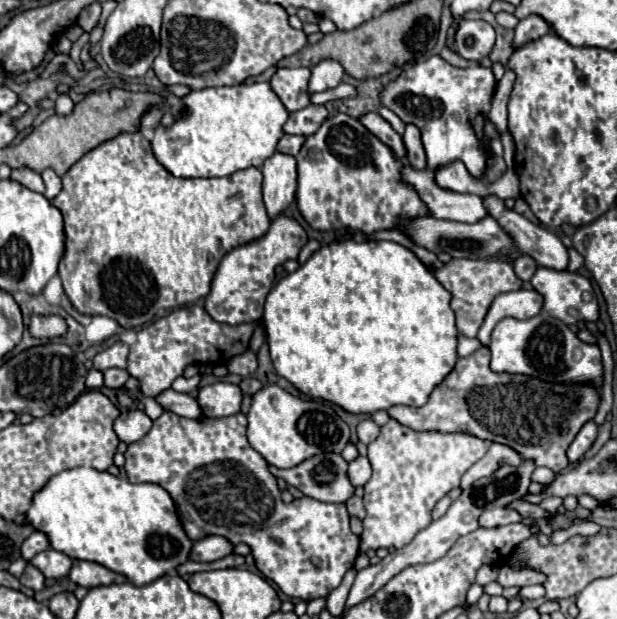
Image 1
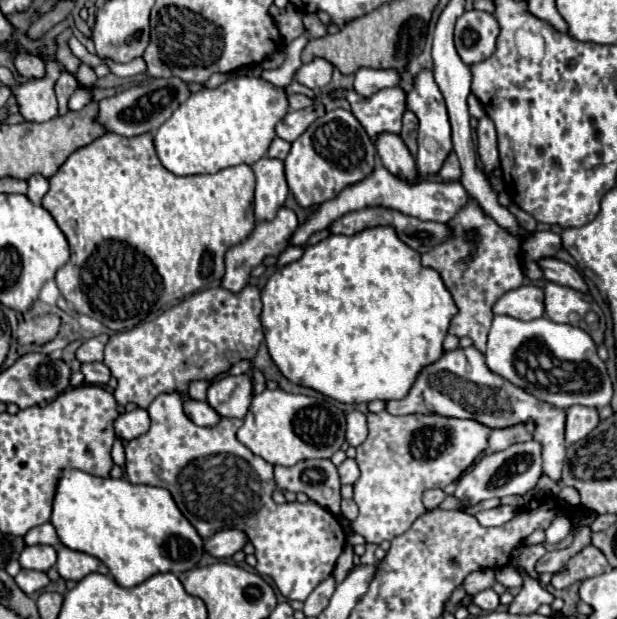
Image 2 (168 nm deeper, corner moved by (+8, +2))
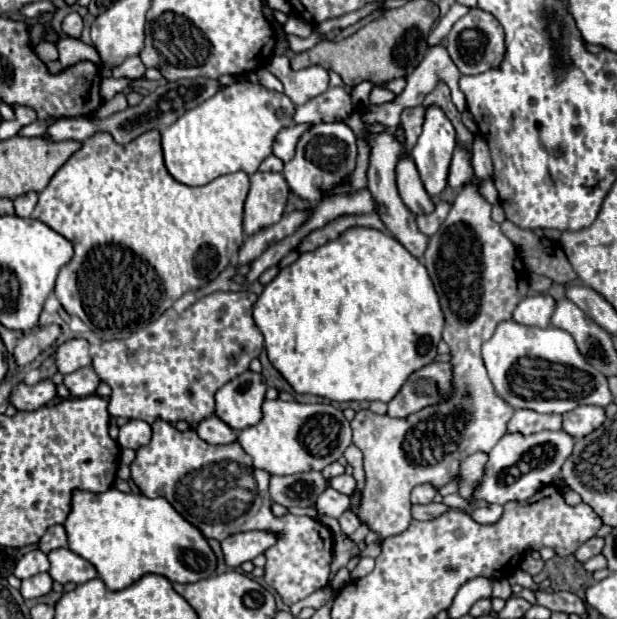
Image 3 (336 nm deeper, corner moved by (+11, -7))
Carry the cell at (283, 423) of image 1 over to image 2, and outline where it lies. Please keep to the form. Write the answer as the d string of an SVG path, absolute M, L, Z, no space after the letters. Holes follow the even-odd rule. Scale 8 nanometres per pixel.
M264 389L250 403L238 441L272 465L296 465L304 459L330 459L344 443L344 413L326 397L294 395L282 389Z

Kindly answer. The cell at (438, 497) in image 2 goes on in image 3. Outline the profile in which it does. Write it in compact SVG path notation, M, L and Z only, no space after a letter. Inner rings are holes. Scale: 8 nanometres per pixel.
M419 484L411 492L411 504L429 504L435 494L437 494L437 488L433 484Z

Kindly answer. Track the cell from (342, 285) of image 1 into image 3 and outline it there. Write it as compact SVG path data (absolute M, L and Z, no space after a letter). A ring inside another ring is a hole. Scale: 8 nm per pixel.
M363 226L347 228L339 238L281 268L255 302L253 318L265 336L271 364L293 390L335 402L389 402L415 370L435 360L445 322L427 268L391 234Z

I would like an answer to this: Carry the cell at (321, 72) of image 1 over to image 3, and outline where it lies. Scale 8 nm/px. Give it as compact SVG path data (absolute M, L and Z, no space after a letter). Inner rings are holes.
M275 56L267 70L271 70L285 86L285 94L299 106L307 100L323 94L329 88L329 74L321 66L309 66L303 70L291 70L287 56Z

